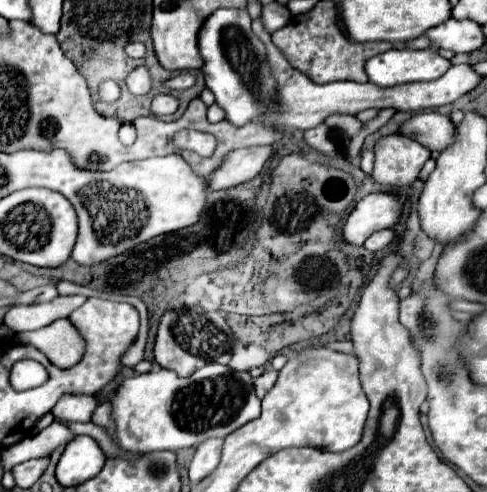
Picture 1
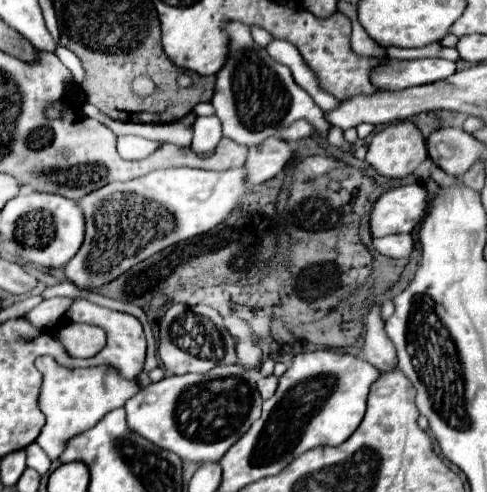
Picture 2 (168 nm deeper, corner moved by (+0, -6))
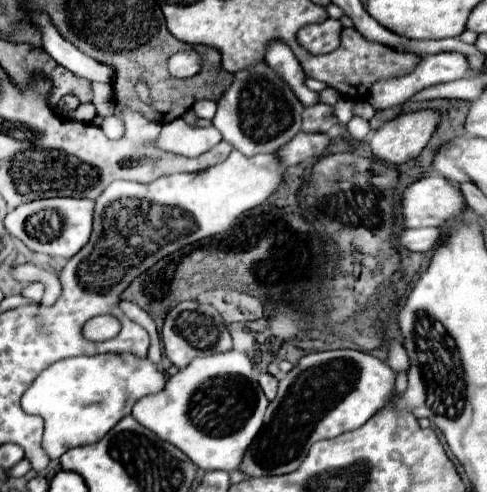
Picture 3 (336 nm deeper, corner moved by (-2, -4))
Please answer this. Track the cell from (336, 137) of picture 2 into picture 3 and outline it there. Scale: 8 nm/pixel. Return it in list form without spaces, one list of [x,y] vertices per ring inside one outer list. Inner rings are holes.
[[[273,42],[269,46],[265,62],[295,92],[299,102],[303,102],[305,106],[317,104],[317,92],[313,92],[305,86],[305,72],[303,72],[303,68],[299,68],[299,62],[295,60],[293,52],[283,42]]]

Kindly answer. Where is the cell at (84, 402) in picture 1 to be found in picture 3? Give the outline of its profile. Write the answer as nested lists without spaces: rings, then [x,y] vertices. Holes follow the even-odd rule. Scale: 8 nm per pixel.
[[[129,352],[65,358],[39,374],[23,394],[21,408],[45,420],[43,448],[51,460],[57,460],[75,446],[101,440],[123,416],[131,414],[139,398],[161,392],[163,384],[167,384],[167,378],[159,364],[153,364],[149,358],[131,356]]]

